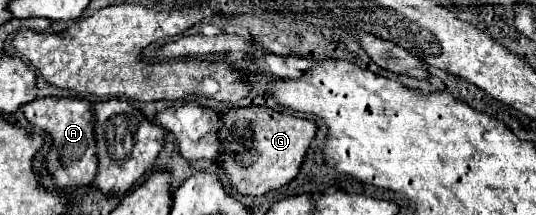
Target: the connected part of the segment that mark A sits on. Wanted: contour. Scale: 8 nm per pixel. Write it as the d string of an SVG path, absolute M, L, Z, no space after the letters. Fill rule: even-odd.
M42 97L24 105L26 119L52 135L52 147L46 157L46 169L64 191L76 185L88 185L98 171L96 141L94 141L94 111L86 99L76 97Z

